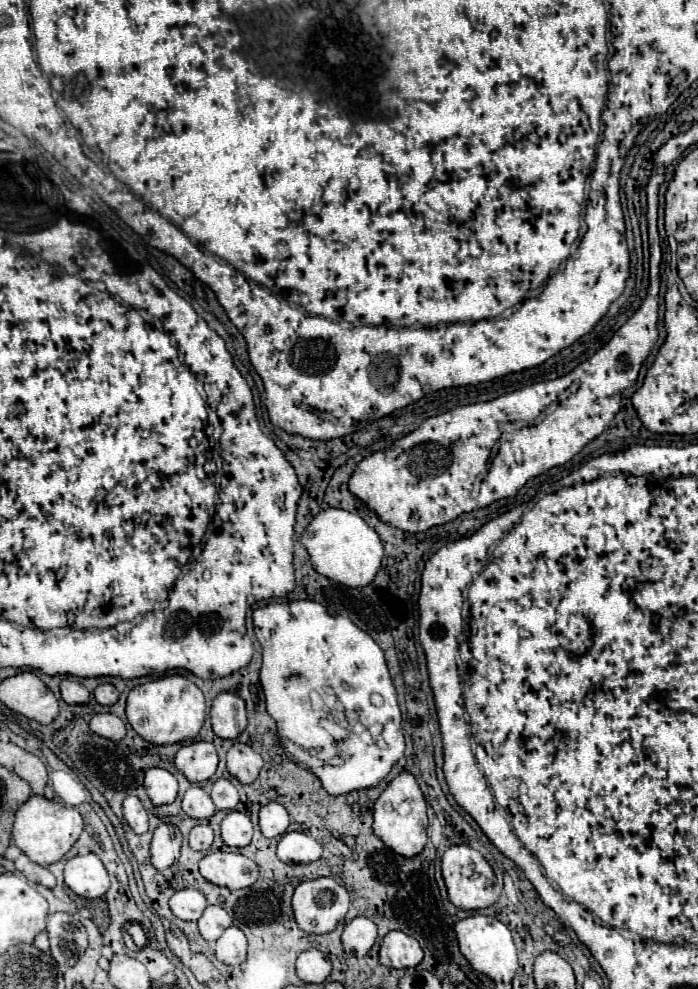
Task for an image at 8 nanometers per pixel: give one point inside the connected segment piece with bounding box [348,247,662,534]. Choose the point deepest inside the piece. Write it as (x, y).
(460, 461)

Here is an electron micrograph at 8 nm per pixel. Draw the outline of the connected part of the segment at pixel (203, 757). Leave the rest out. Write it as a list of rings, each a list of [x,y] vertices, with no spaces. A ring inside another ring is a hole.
[[[192,742],[176,752],[174,764],[190,782],[204,782],[214,776],[218,754],[212,742]]]

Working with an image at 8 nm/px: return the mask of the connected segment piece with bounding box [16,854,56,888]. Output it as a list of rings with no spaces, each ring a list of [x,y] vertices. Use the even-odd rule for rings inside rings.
[[[20,856],[16,860],[16,868],[30,880],[30,882],[36,882],[36,884],[42,884],[46,888],[54,888],[56,886],[56,878],[40,864],[34,864],[28,856]]]

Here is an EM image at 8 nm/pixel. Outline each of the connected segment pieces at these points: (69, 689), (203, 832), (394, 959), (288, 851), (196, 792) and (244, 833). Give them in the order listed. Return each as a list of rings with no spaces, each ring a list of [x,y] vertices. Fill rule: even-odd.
[[[64,678],[60,682],[60,694],[66,704],[86,704],[90,698],[90,692],[72,678]]]
[[[198,824],[190,830],[190,836],[188,836],[188,842],[190,842],[190,848],[192,850],[208,850],[212,846],[212,840],[214,840],[214,830],[208,826],[208,824]]]
[[[388,932],[380,946],[380,964],[388,968],[414,968],[422,962],[424,952],[416,938],[404,932]]]
[[[288,832],[280,838],[276,856],[286,864],[310,864],[322,856],[322,848],[306,832]]]
[[[190,786],[182,796],[182,810],[190,818],[202,820],[202,818],[210,818],[214,814],[214,802],[200,786]]]
[[[236,810],[228,812],[220,828],[222,828],[222,842],[230,848],[242,848],[252,840],[252,822],[242,812]]]

